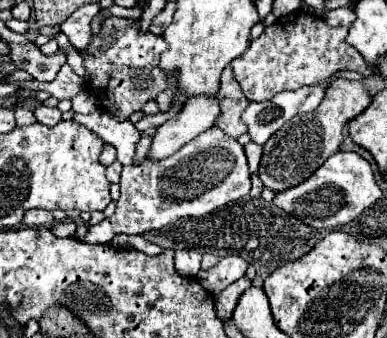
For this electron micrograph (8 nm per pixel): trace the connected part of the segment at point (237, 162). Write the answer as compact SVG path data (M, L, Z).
M96 110L94 114L74 114L74 122L86 126L100 140L110 142L118 152L118 160L122 162L122 194L116 202L116 212L110 218L104 218L100 224L90 226L84 242L108 244L116 234L144 234L148 230L160 230L178 218L210 214L218 206L240 200L250 192L250 168L244 148L236 138L228 136L218 126L202 132L168 158L146 158L136 164L134 156L140 132L130 120L118 122L110 114L104 114L104 110Z

